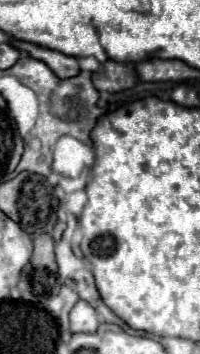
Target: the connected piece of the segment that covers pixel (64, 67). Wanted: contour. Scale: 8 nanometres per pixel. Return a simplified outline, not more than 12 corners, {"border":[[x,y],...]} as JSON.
{"border":[[16,43],[62,79],[80,73],[76,59],[30,43]]}

